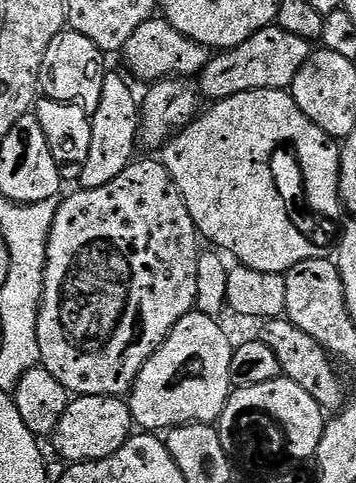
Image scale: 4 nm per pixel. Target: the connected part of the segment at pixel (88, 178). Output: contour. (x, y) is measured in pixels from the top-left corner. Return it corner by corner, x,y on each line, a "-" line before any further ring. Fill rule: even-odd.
114,72
107,73
104,80
104,92
100,95
100,108
92,115
92,144
88,151
88,161
82,169
81,189
104,188
111,180
116,180
124,168
135,161
134,150
139,149
138,120
140,117
140,98
130,91
130,86

